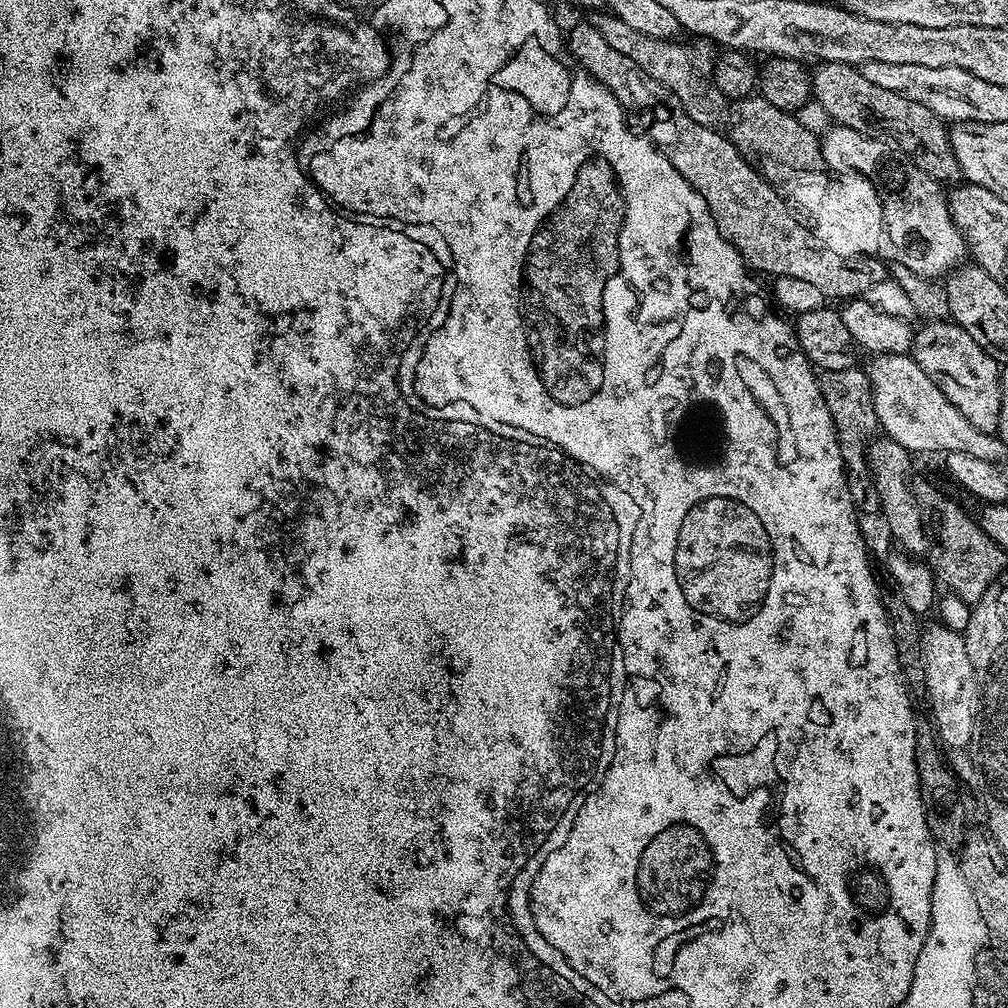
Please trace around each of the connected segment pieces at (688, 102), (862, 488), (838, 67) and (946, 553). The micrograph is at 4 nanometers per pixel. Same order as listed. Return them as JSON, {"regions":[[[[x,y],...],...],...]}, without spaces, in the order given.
{"regions":[[[[604,10],[593,11],[590,23],[596,27],[598,34],[602,34],[602,38],[606,38],[606,42],[610,42],[610,46],[614,46],[614,50],[618,50],[618,54],[626,54],[630,62],[642,66],[642,70],[646,70],[646,74],[650,74],[654,82],[671,92],[685,115],[694,118],[694,122],[707,128],[719,129],[729,119],[730,101],[712,80],[710,56],[708,60],[702,49],[687,48],[686,45],[679,44],[679,39],[676,38],[659,40],[650,34],[640,34],[633,27],[626,26],[626,22],[622,22],[620,17]]],[[[853,366],[846,370],[824,372],[819,377],[819,382],[822,398],[830,410],[832,421],[836,427],[838,446],[848,474],[850,498],[854,502],[857,513],[879,513],[880,499],[878,498],[878,490],[872,487],[872,475],[868,473],[868,458],[866,455],[870,441],[878,432],[874,398],[872,397],[872,383],[867,371],[863,367]]],[[[820,62],[811,69],[810,75],[813,97],[822,102],[829,121],[841,128],[879,134],[895,142],[911,158],[914,166],[918,166],[918,170],[925,172],[931,180],[945,182],[961,179],[958,158],[954,158],[945,121],[934,114],[934,110],[922,106],[922,102],[914,102],[914,98],[894,94],[894,90],[886,90],[875,82],[869,82],[859,67],[851,64]]],[[[918,478],[913,479],[912,493],[918,502],[918,510],[922,514],[922,526],[928,539],[928,550],[926,553],[928,568],[931,569],[935,579],[941,585],[944,583],[948,587],[945,589],[951,595],[962,598],[962,602],[966,602],[970,606],[977,604],[982,598],[982,594],[986,594],[988,587],[996,583],[1005,571],[1004,560],[1006,560],[1006,553],[982,531],[979,523],[973,517],[971,520],[950,497],[943,496],[930,481],[918,480]]]]}

